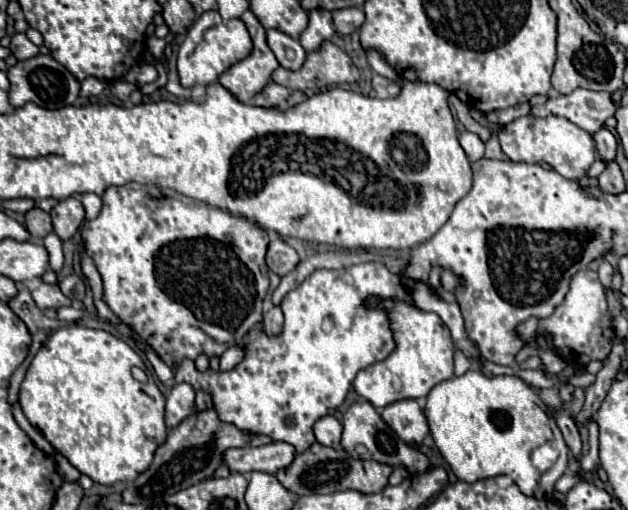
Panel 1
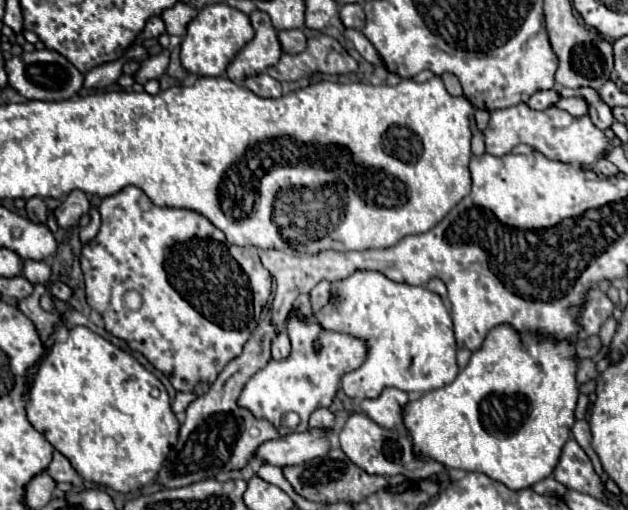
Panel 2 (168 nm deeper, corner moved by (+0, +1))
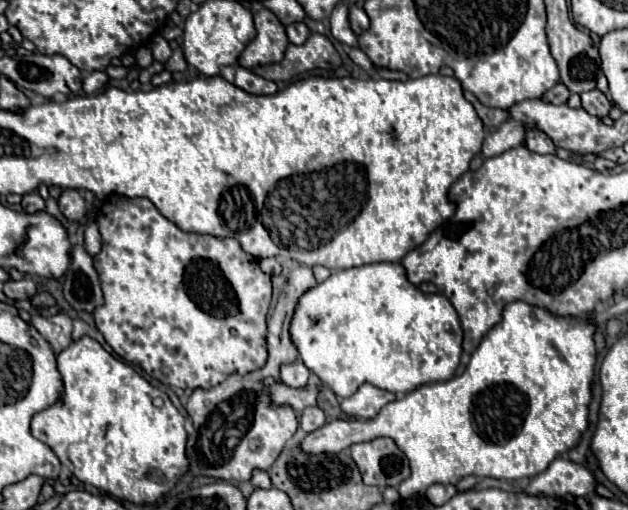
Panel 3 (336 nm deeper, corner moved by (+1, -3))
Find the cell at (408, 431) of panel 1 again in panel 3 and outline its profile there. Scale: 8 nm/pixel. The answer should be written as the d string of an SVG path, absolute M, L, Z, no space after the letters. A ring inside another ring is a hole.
M362 384L350 398L344 398L340 402L340 406L348 416L372 420L372 418L376 418L376 414L380 412L382 406L386 406L388 402L394 402L394 400L396 400L396 396L392 392L380 390L372 384Z

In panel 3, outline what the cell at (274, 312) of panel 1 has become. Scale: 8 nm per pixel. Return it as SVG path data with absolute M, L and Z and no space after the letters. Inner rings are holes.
M292 362L292 364L282 364L280 366L280 380L286 382L288 386L294 386L294 388L304 386L308 376L310 376L310 370L300 362Z

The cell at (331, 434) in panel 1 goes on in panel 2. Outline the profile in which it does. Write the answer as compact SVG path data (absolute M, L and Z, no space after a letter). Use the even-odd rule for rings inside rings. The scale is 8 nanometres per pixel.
M319 408L311 414L309 426L311 428L333 428L335 426L335 416L327 408Z

